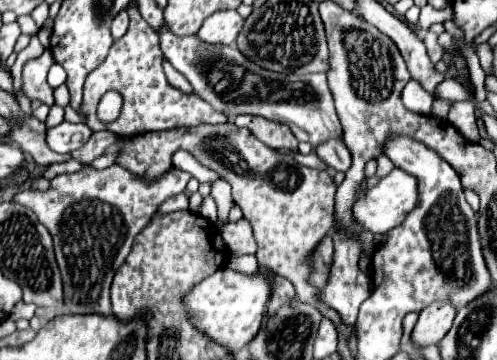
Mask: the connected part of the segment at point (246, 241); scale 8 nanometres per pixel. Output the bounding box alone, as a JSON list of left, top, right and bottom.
[220,219,256,255]

